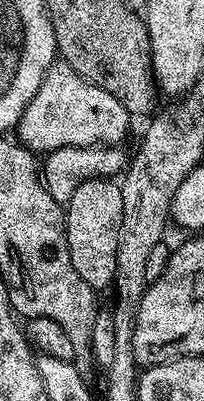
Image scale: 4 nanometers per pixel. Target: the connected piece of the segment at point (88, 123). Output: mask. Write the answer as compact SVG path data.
M57 60L48 68L34 99L20 116L18 137L33 151L51 151L77 145L83 149L116 147L128 133L130 115L110 91L102 91L82 75L78 75L65 61Z

